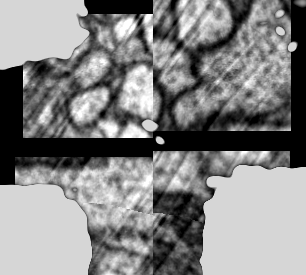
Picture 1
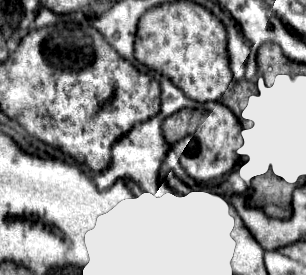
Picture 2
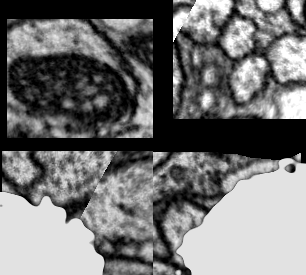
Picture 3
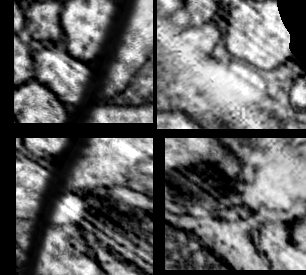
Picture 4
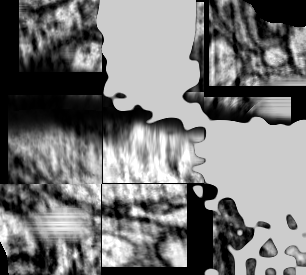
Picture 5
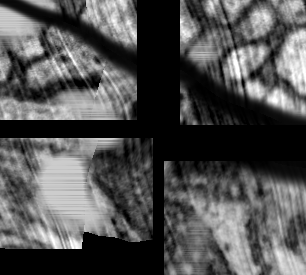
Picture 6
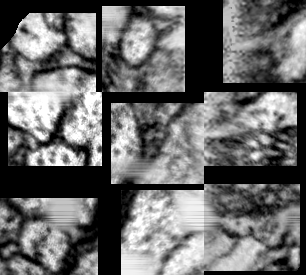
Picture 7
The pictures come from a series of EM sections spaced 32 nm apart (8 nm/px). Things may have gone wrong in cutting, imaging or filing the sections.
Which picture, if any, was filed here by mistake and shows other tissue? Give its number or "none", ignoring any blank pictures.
2

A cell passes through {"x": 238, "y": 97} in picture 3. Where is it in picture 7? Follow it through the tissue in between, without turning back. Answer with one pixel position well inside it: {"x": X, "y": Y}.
{"x": 138, "y": 42}

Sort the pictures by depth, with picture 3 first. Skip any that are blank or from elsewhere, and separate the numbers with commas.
3, 5, 1, 6, 4, 7

